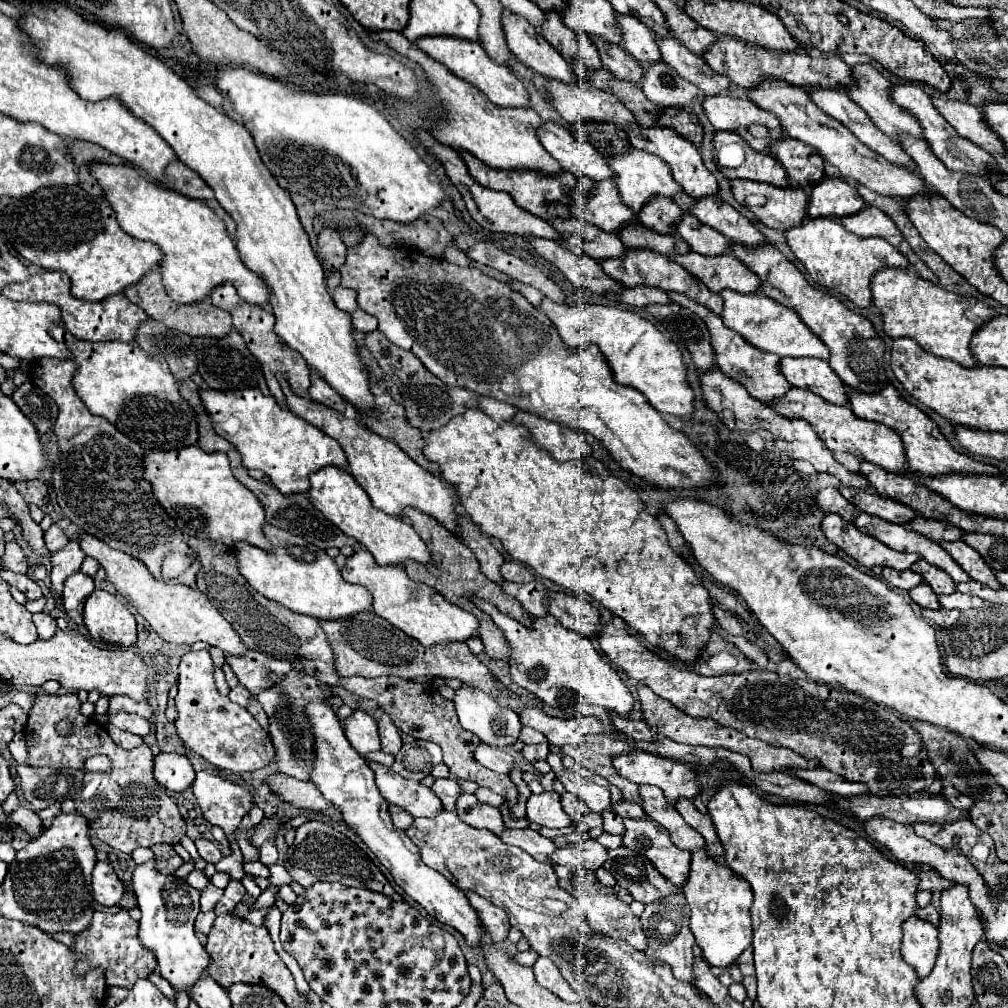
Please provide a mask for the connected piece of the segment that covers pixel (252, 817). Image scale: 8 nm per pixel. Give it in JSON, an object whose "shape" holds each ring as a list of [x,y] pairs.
{"shape":[[[253,806],[253,808],[249,810],[249,814],[243,818],[241,826],[243,826],[243,828],[253,828],[253,826],[257,826],[261,820],[263,820],[261,808],[259,808],[259,806]]]}

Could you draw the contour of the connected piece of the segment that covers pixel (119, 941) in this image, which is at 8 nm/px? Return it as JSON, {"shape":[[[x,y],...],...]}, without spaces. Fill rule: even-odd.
{"shape":[[[121,910],[117,914],[95,912],[91,926],[75,936],[77,942],[73,950],[79,956],[77,974],[85,974],[85,970],[89,970],[91,966],[101,966],[105,970],[107,986],[125,986],[125,988],[133,988],[133,984],[139,978],[147,978],[149,972],[157,968],[157,960],[145,946],[139,944],[137,926],[139,924],[127,914],[127,910]]]}

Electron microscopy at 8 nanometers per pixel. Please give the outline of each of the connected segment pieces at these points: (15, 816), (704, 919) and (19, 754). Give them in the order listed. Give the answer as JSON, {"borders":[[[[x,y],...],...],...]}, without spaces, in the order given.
{"borders":[[[[17,806],[17,808],[9,814],[9,818],[11,818],[17,826],[21,826],[25,832],[29,832],[31,838],[37,838],[37,836],[39,836],[39,832],[41,832],[41,818],[39,818],[33,810],[29,810],[27,806]]],[[[693,850],[691,858],[691,872],[683,886],[683,894],[691,908],[691,932],[695,942],[703,950],[705,962],[717,966],[721,970],[729,970],[737,964],[737,958],[745,948],[751,946],[753,932],[751,932],[751,904],[753,892],[749,884],[733,874],[727,866],[713,862],[705,850]]],[[[23,732],[15,734],[15,738],[9,744],[9,752],[15,758],[15,762],[29,764],[29,752],[27,752],[27,744],[25,744],[25,734]]]]}

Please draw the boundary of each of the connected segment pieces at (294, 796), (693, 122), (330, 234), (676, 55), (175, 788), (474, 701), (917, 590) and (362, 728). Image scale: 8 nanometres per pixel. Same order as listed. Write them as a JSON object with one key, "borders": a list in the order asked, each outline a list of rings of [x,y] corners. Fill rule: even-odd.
{"borders":[[[[277,772],[277,774],[269,774],[265,784],[283,802],[287,802],[295,808],[313,810],[313,812],[329,816],[331,820],[345,824],[345,820],[341,818],[341,810],[337,810],[337,806],[333,806],[329,800],[325,800],[323,794],[317,790],[317,786],[313,786],[313,782],[301,782],[297,778],[289,778],[289,776]]],[[[663,110],[661,116],[657,118],[657,126],[669,126],[673,130],[677,130],[677,134],[681,134],[683,138],[687,138],[689,142],[693,142],[697,148],[703,142],[703,126],[697,120],[695,114],[689,114],[685,110]]],[[[333,226],[321,228],[317,254],[319,254],[325,270],[339,270],[341,264],[345,262],[345,252],[347,252],[347,248],[341,242],[337,228],[333,228]]],[[[655,36],[655,40],[661,48],[663,62],[673,66],[679,72],[679,76],[685,78],[687,82],[699,86],[705,96],[717,96],[717,94],[727,94],[729,92],[729,88],[731,88],[729,78],[725,78],[725,76],[717,74],[715,70],[711,70],[709,66],[705,66],[705,60],[701,56],[687,50],[675,38]]],[[[159,754],[155,756],[155,780],[171,792],[183,792],[195,780],[195,770],[187,756]]],[[[461,686],[455,692],[455,710],[459,716],[459,722],[465,730],[473,732],[475,736],[481,738],[481,742],[495,746],[495,748],[505,748],[505,746],[513,746],[519,740],[519,732],[521,732],[521,722],[517,712],[513,710],[505,710],[501,706],[497,706],[497,702],[493,698],[489,698],[485,692],[481,692],[479,688],[471,688],[471,686]]],[[[925,582],[919,584],[919,586],[915,586],[913,590],[909,590],[909,596],[921,608],[933,608],[933,610],[937,610],[941,606],[939,600],[937,600],[937,594],[933,594],[933,590]]],[[[355,710],[353,718],[345,722],[345,736],[351,742],[351,746],[361,754],[369,752],[379,752],[381,750],[381,740],[377,734],[377,722],[363,710]]]]}

